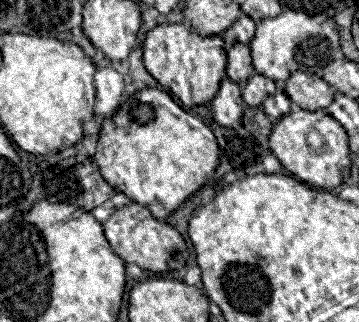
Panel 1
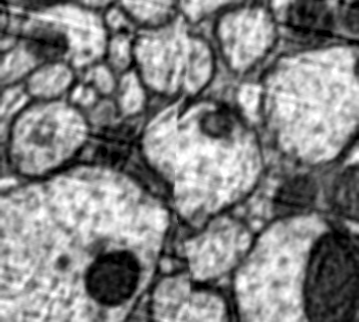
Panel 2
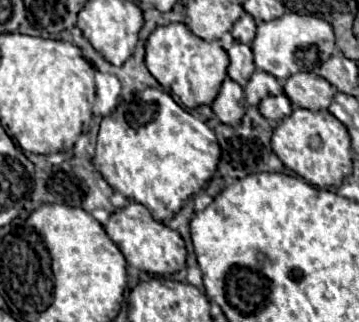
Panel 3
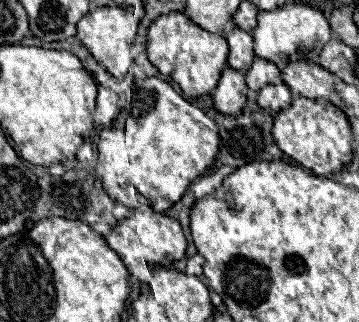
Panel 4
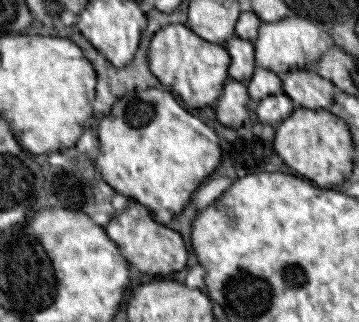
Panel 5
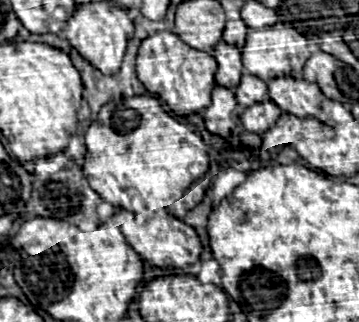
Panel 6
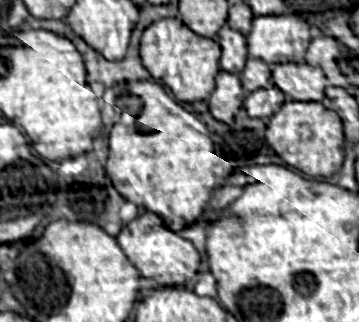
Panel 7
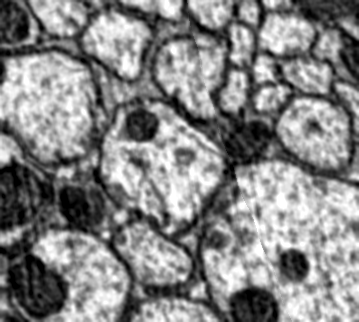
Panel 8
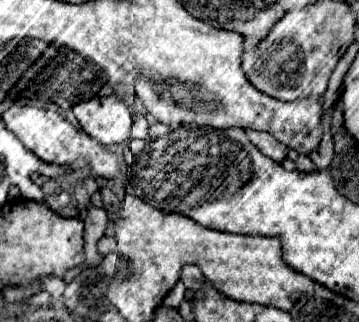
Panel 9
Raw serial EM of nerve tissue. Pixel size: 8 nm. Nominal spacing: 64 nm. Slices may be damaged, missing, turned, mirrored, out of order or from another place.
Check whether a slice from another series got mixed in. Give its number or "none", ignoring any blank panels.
9

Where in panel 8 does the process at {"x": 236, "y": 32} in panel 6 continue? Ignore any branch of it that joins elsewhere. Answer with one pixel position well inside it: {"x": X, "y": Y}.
{"x": 249, "y": 11}

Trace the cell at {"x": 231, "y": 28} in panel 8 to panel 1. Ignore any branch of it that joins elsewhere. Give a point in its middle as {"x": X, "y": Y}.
{"x": 239, "y": 63}

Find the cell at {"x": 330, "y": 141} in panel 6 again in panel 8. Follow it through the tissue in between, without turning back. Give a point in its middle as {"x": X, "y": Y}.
{"x": 319, "y": 132}

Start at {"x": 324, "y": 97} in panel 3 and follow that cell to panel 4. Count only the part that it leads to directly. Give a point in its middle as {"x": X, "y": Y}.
{"x": 307, "y": 79}

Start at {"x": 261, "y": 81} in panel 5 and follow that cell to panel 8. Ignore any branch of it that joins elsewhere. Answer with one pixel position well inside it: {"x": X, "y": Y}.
{"x": 265, "y": 71}

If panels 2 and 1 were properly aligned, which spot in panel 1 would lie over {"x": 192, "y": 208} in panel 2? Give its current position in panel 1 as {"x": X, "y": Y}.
{"x": 165, "y": 198}

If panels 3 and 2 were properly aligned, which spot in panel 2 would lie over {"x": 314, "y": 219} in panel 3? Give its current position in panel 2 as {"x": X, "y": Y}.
{"x": 45, "y": 209}

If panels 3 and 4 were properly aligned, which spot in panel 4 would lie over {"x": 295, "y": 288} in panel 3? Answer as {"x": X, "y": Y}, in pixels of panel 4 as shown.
{"x": 294, "y": 277}

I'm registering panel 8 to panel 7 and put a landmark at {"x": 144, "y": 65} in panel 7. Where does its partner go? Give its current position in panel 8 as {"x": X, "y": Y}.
{"x": 157, "y": 84}

